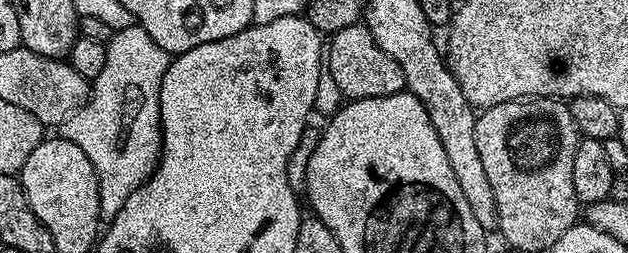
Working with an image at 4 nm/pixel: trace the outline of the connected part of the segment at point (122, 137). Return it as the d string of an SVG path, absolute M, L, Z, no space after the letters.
M140 26L120 29L109 36L100 77L92 81L94 96L61 124L61 138L84 149L96 169L100 193L100 220L109 221L124 209L124 201L150 178L162 153L160 81L172 58Z

